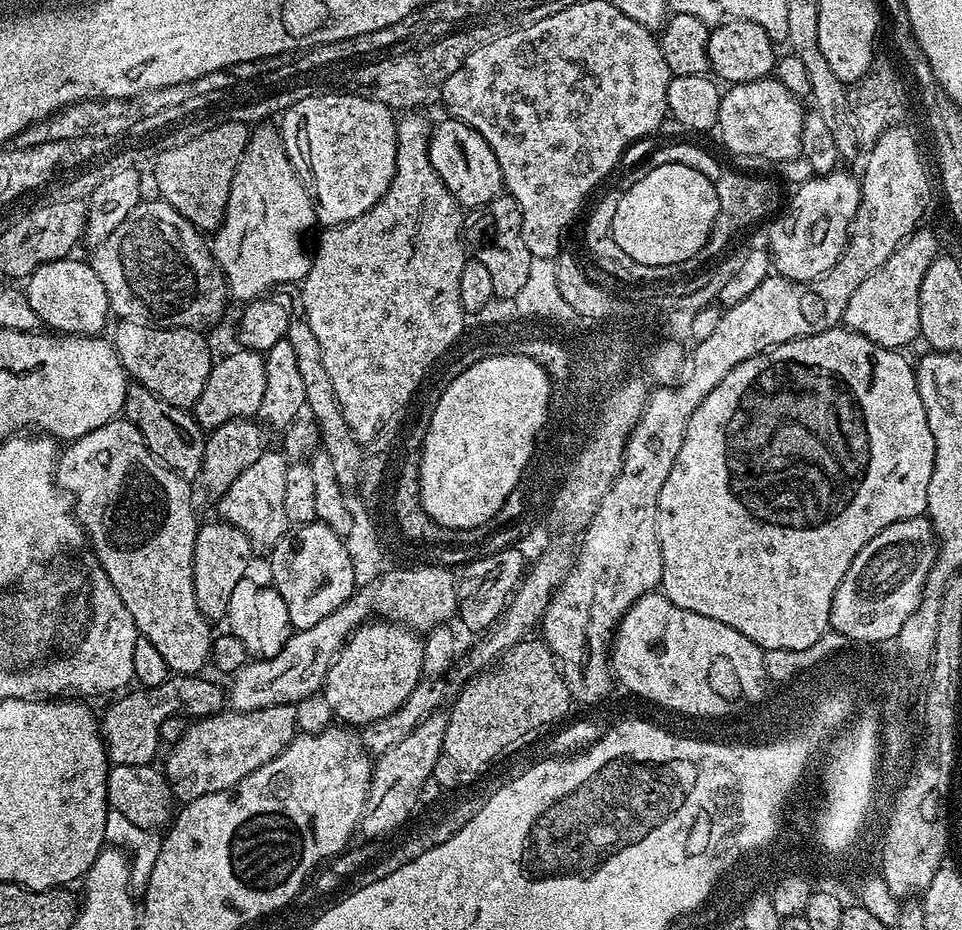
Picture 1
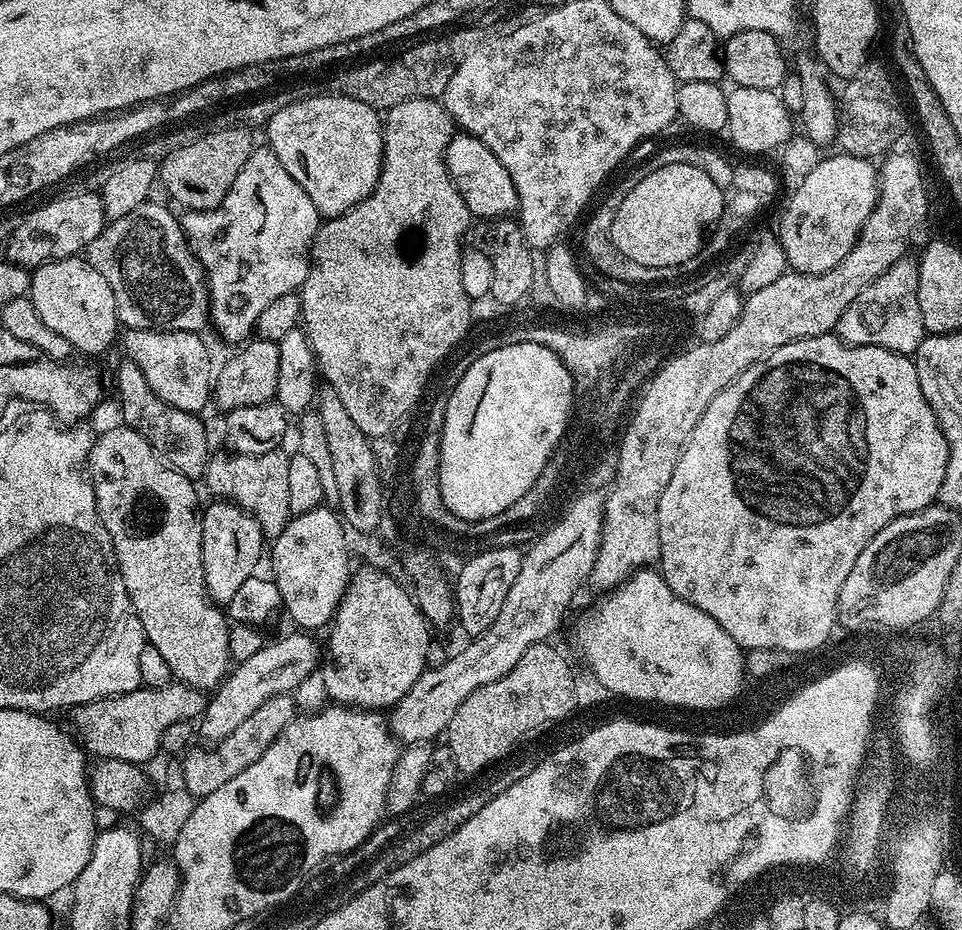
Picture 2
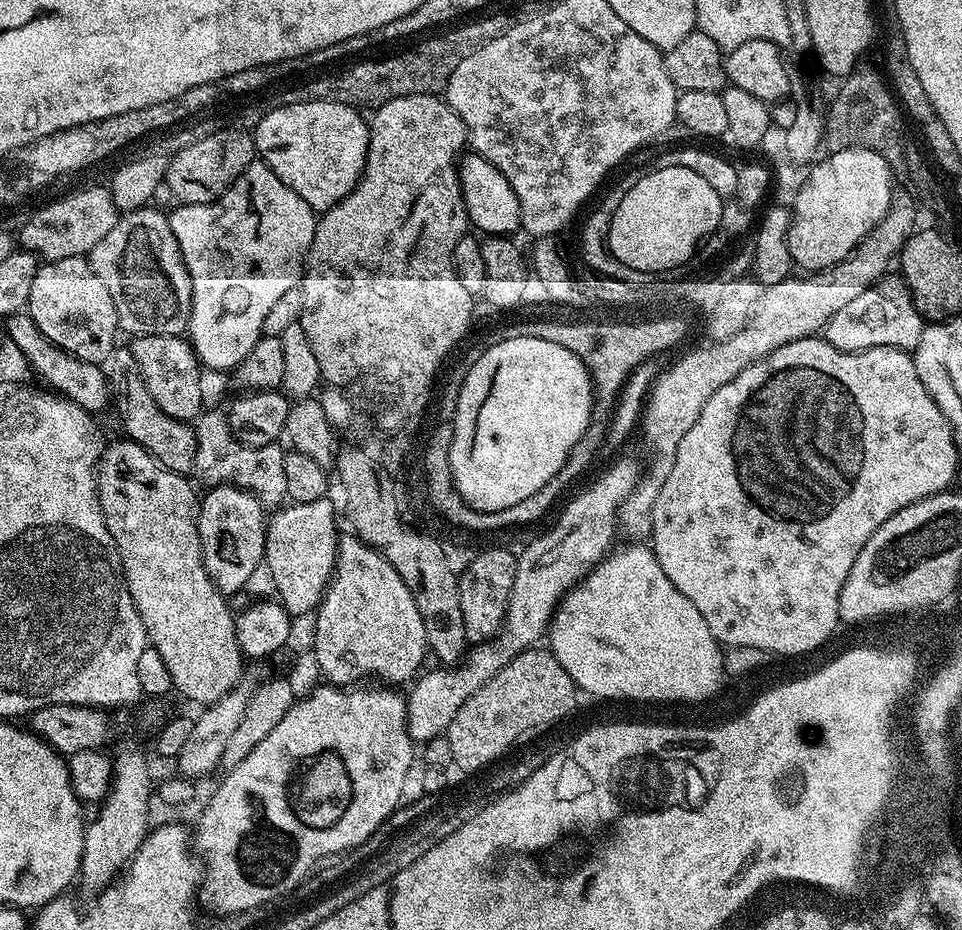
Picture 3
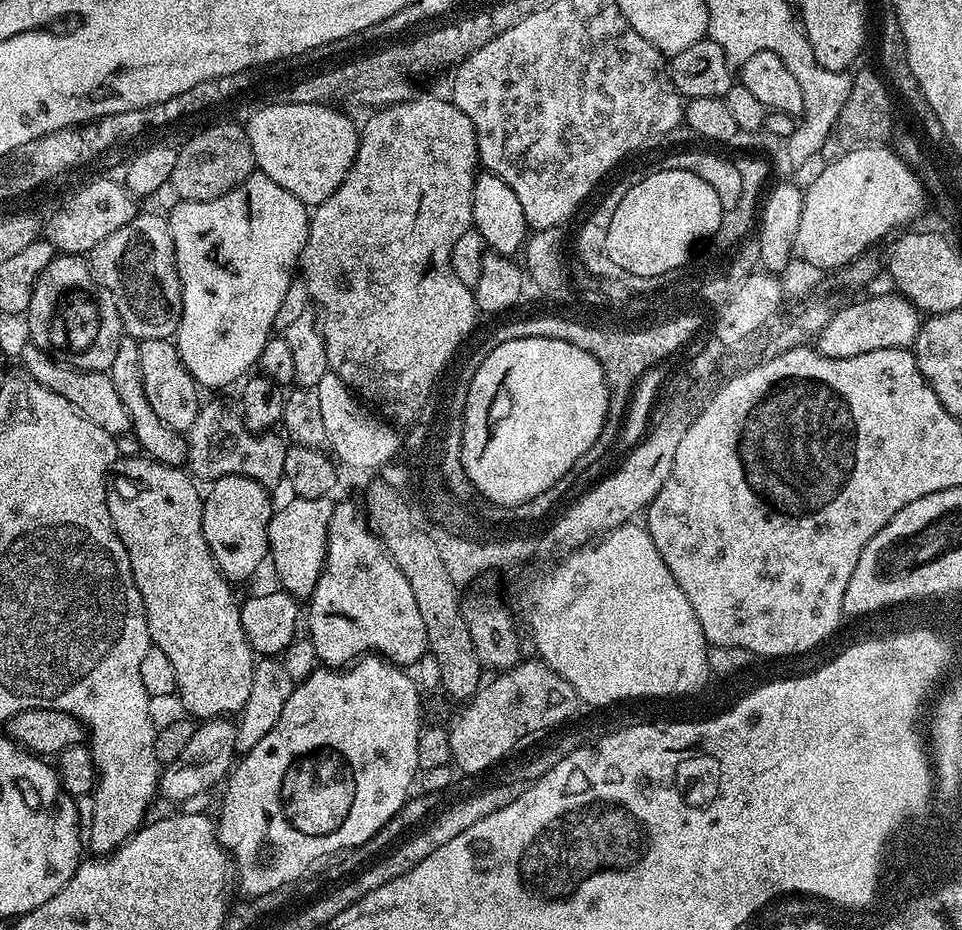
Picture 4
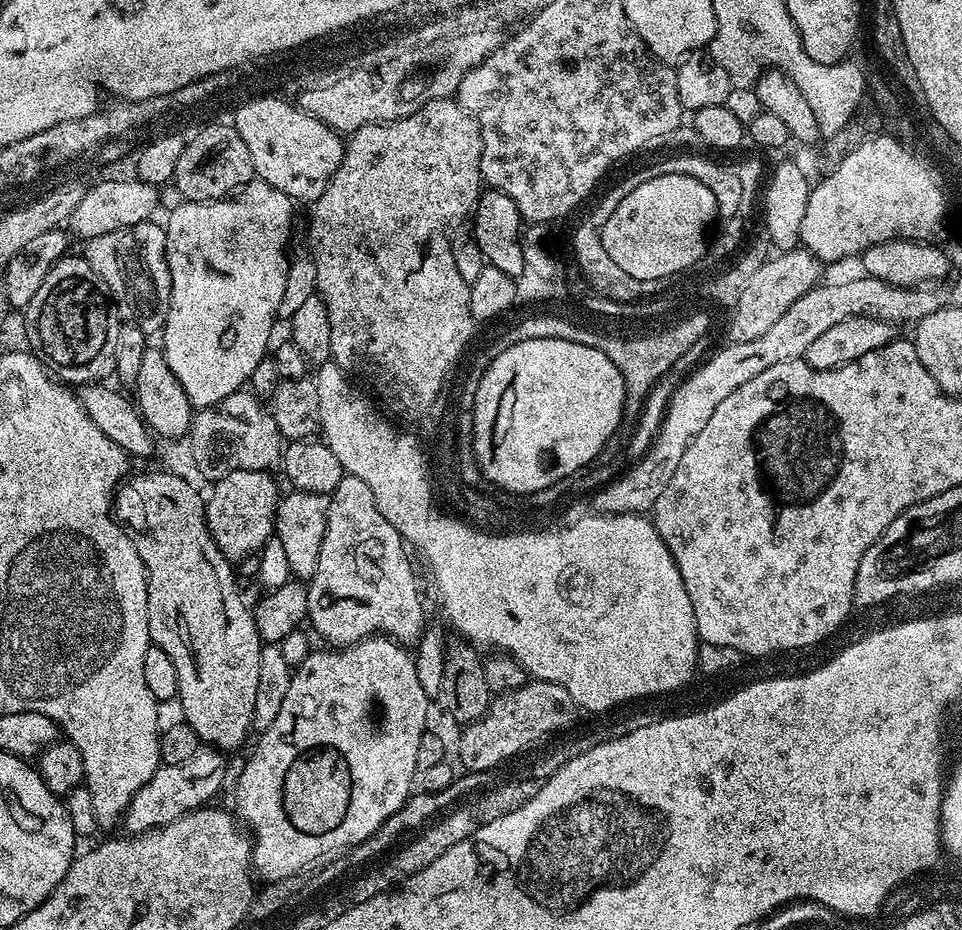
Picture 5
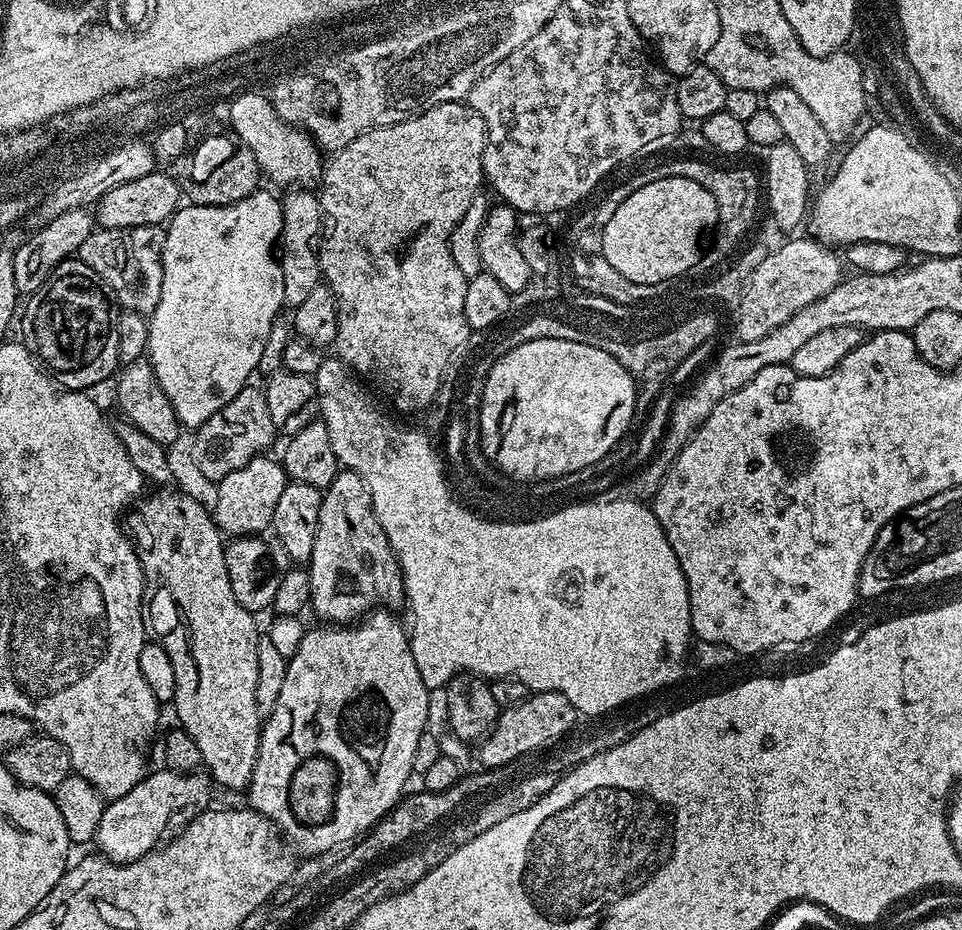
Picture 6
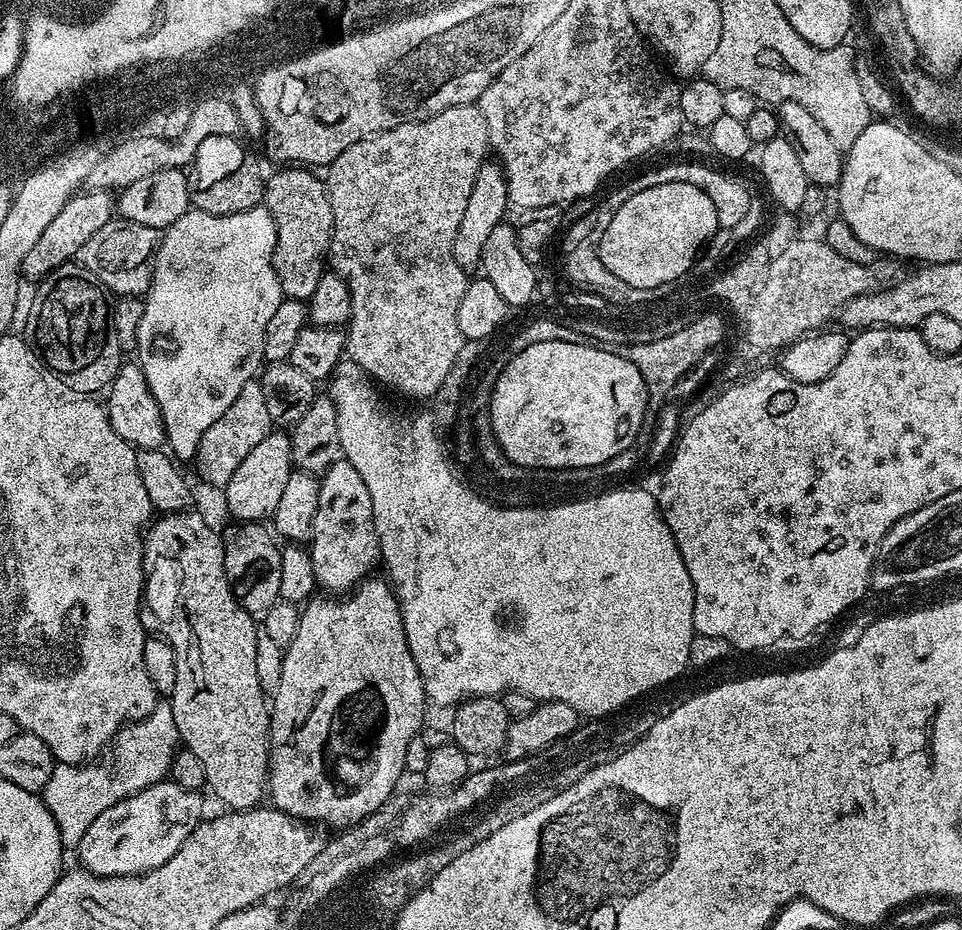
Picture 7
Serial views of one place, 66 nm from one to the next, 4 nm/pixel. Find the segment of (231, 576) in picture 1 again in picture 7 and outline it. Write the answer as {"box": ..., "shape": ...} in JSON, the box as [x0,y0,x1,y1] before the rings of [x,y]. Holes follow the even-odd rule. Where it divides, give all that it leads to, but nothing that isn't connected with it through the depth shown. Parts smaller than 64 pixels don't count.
{"box":[224,430,294,522],"shape":[[[273,430],[246,454],[224,492],[231,517],[238,522],[262,522],[271,519],[282,498],[290,474],[294,471],[292,439],[282,430]]]}

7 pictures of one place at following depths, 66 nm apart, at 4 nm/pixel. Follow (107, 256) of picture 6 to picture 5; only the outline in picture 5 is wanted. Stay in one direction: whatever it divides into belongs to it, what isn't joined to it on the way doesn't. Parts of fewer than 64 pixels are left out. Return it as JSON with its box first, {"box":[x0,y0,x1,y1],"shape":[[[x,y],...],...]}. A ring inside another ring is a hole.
{"box":[83,220,172,334],"shape":[[[143,220],[141,224],[102,234],[87,241],[83,247],[84,259],[94,270],[94,274],[98,274],[98,278],[102,278],[102,282],[108,287],[108,294],[121,317],[127,323],[139,326],[146,334],[159,333],[172,304],[172,279],[166,262],[164,228],[152,220]]]}

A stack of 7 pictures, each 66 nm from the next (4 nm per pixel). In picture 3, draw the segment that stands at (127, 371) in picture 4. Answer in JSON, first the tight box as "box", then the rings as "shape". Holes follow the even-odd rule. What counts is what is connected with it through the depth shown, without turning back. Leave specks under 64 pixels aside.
{"box":[106,346,196,474],"shape":[[[117,346],[112,349],[106,361],[106,375],[110,389],[110,400],[116,404],[116,412],[120,415],[120,424],[124,427],[123,435],[142,446],[160,464],[164,464],[171,472],[188,474],[196,467],[196,429],[189,421],[170,418],[150,398],[150,390],[146,390],[146,378],[142,378],[142,370],[134,359],[131,347]]]}

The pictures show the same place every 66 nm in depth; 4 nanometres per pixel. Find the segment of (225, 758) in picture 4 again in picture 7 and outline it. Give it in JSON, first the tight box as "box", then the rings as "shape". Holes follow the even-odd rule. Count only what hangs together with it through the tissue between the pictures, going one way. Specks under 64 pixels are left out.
{"box":[78,778,205,876],"shape":[[[165,778],[150,786],[146,790],[136,792],[133,796],[128,796],[124,800],[114,802],[110,810],[102,810],[94,822],[90,822],[90,830],[82,834],[78,855],[87,871],[96,876],[140,876],[143,872],[154,870],[162,866],[190,838],[192,829],[205,819],[204,800],[200,792],[191,792],[182,786],[178,786],[170,778]]]}

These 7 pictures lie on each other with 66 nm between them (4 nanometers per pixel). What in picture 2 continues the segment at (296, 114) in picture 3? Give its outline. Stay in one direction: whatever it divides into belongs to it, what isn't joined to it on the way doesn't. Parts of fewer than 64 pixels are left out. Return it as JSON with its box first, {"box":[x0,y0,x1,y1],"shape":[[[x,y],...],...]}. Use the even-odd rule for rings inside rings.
{"box":[266,95,384,217],"shape":[[[317,95],[294,101],[266,125],[267,147],[282,162],[286,174],[310,194],[321,217],[348,212],[372,193],[384,161],[384,126],[379,111],[345,96]]]}

